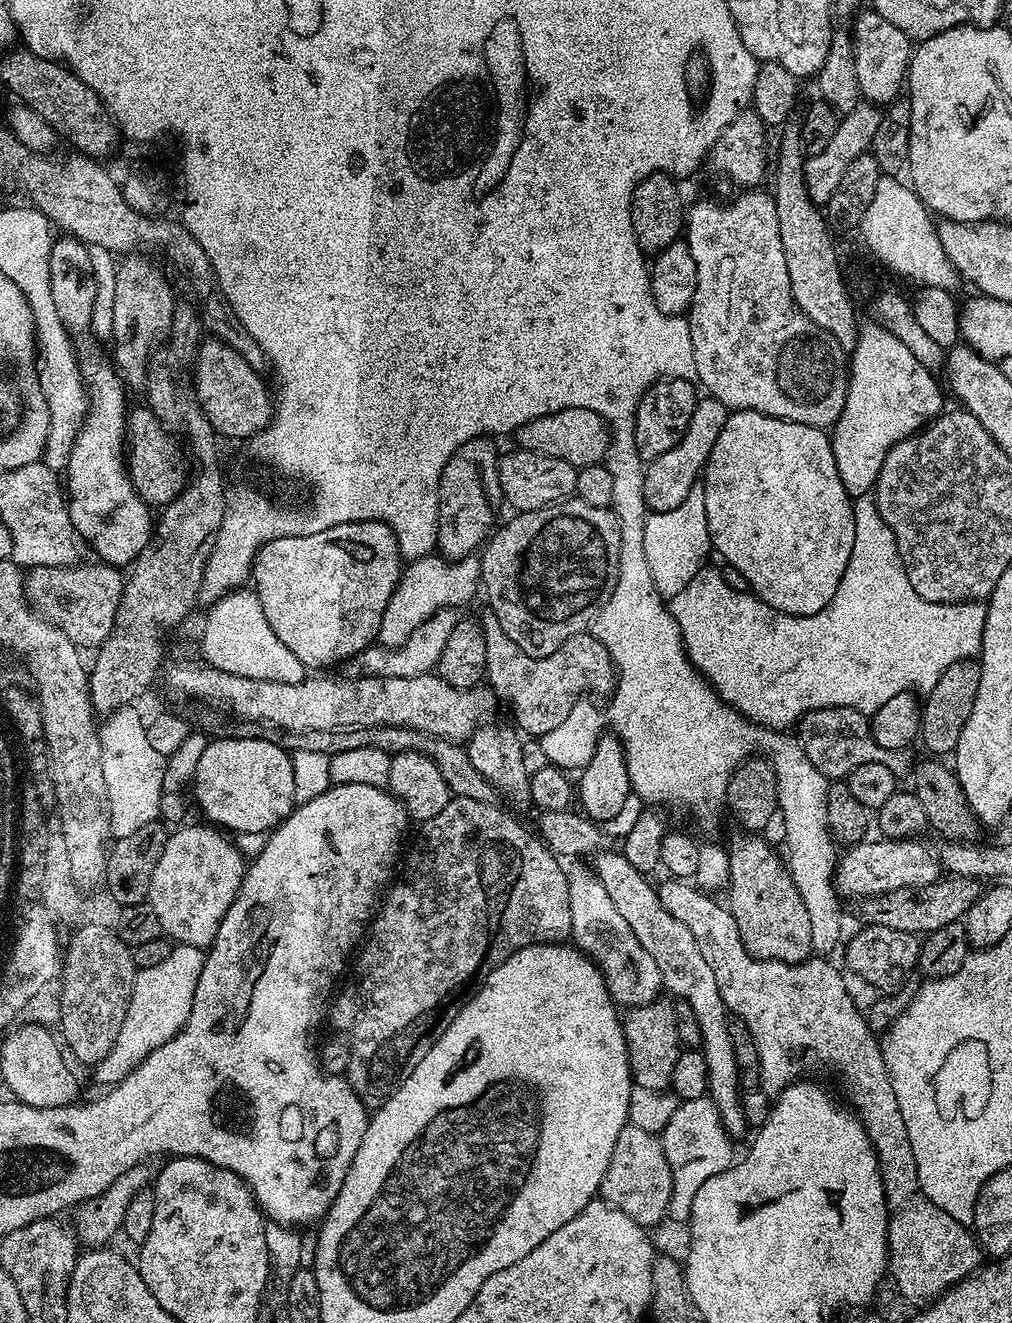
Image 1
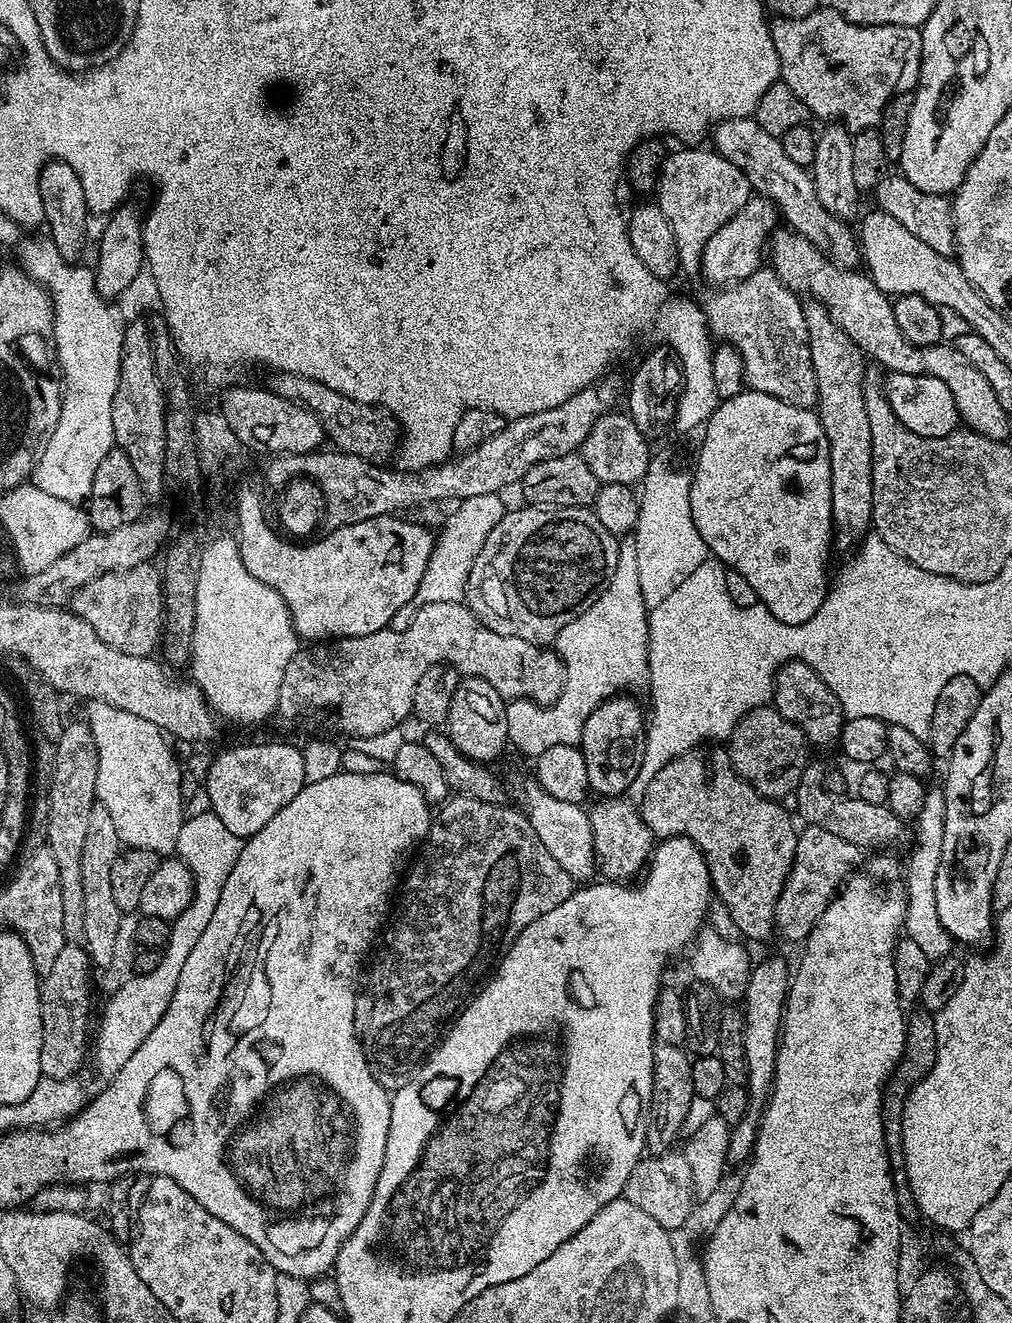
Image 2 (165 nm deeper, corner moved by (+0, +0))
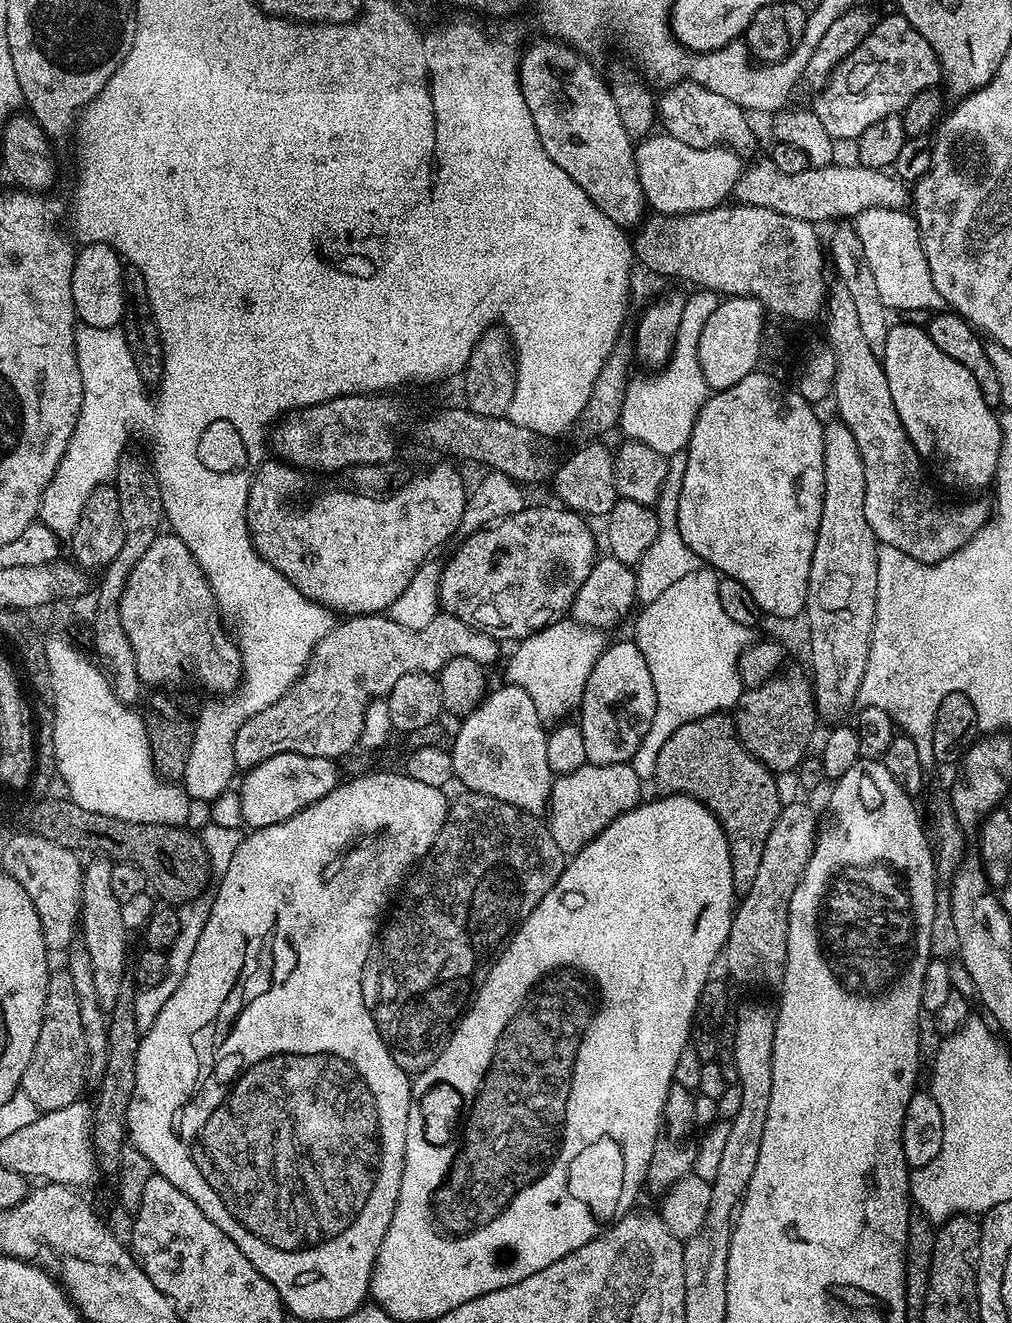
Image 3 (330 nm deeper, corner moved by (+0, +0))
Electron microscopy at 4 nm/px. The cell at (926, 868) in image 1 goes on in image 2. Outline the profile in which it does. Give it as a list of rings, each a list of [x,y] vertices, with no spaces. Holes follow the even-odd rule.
[[[808,826],[805,829],[805,832],[803,829],[797,835],[792,869],[788,871],[788,881],[784,884],[776,907],[775,931],[779,935],[781,932],[786,939],[797,942],[808,939],[809,932],[826,910],[826,906],[862,860],[861,849],[838,838],[838,834],[830,834],[830,830],[825,828]]]

